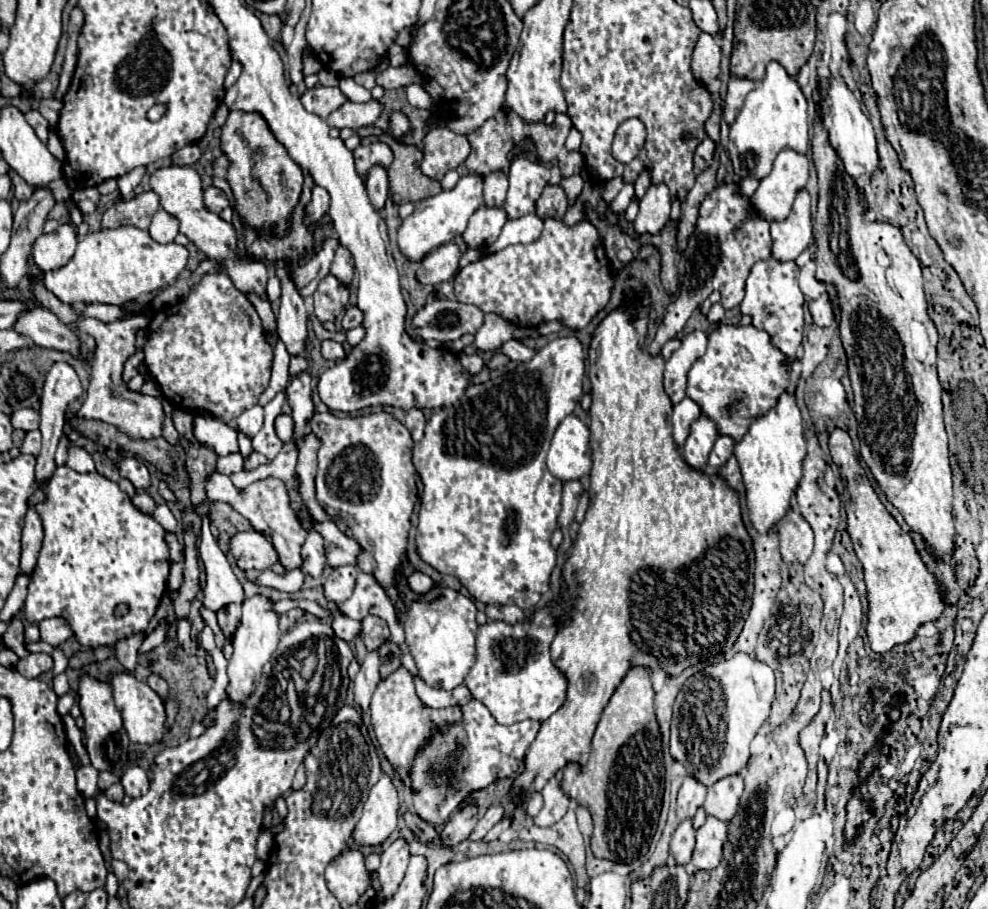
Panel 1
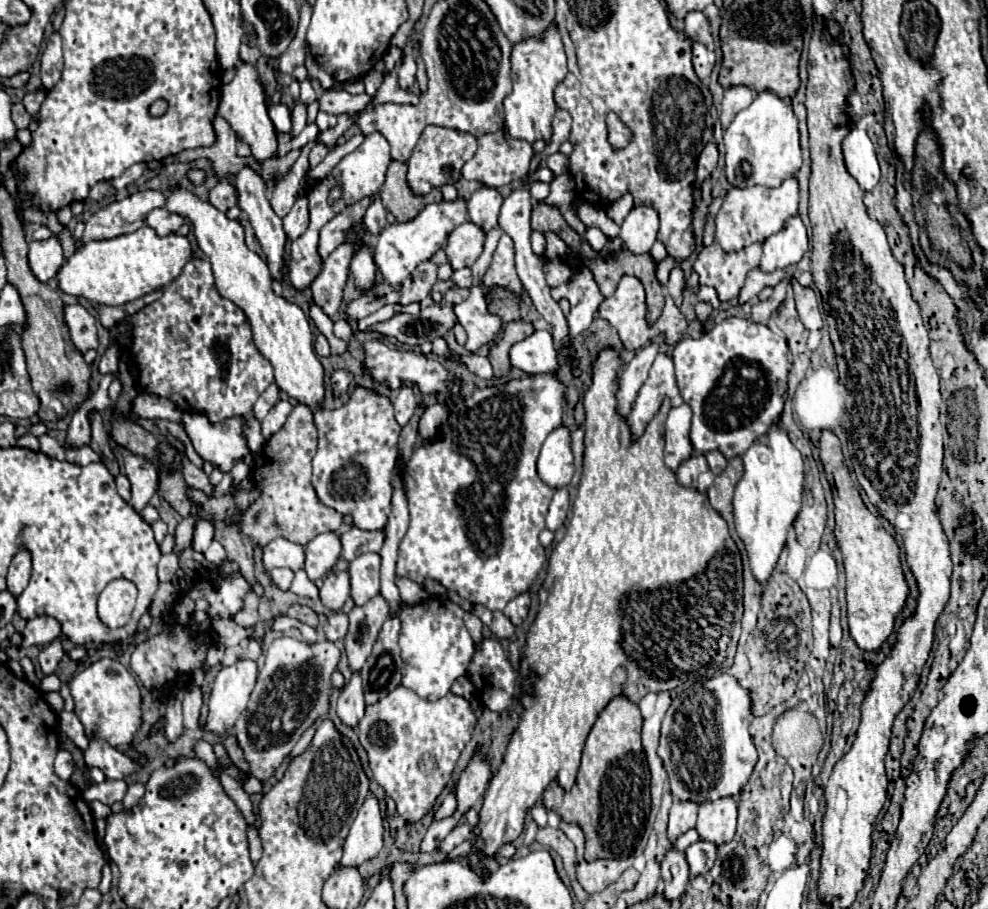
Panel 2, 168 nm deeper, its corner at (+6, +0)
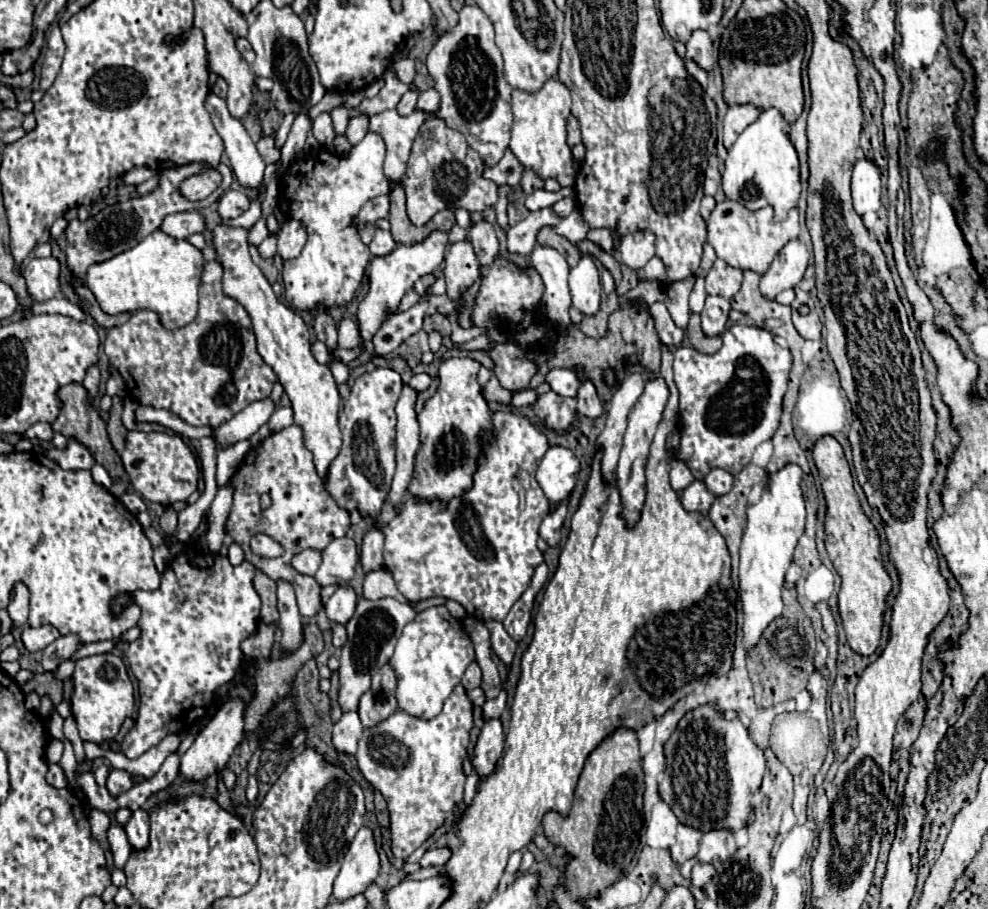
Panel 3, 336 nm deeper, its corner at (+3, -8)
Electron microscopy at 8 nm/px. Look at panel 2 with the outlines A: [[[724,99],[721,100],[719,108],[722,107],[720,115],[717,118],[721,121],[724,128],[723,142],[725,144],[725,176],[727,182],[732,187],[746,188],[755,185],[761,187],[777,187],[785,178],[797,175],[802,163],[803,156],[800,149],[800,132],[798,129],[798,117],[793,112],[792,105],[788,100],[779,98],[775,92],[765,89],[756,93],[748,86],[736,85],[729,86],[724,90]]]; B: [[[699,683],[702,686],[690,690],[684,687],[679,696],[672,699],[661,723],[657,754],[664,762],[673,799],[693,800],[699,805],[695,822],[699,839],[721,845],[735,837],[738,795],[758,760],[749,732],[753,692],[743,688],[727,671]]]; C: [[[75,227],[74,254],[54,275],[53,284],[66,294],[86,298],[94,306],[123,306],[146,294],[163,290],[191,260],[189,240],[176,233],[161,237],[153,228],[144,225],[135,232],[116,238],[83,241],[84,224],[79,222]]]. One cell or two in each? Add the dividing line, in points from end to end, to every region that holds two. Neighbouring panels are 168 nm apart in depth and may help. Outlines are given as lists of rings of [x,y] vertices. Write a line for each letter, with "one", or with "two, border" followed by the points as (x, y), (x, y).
A: two, border (757, 93), (752, 101), (731, 120), (725, 129)
B: two, border (737, 798), (726, 795), (714, 800), (704, 800), (699, 805)
C: one

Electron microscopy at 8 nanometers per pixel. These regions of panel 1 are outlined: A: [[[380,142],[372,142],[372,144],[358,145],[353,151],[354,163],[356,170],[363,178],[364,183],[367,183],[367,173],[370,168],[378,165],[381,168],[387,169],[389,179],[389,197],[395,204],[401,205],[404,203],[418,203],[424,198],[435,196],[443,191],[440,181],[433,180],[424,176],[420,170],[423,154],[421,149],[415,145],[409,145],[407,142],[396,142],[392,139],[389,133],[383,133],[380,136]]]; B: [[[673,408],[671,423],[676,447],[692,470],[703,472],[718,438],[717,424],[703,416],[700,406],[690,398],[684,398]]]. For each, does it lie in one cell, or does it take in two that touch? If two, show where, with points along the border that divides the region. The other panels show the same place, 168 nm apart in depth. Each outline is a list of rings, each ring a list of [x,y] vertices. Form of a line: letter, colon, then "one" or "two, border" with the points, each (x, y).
A: two, border (380, 141), (383, 141), (393, 154), (391, 164), (386, 168)
B: two, border (702, 416), (700, 415), (690, 425), (689, 434), (681, 449)

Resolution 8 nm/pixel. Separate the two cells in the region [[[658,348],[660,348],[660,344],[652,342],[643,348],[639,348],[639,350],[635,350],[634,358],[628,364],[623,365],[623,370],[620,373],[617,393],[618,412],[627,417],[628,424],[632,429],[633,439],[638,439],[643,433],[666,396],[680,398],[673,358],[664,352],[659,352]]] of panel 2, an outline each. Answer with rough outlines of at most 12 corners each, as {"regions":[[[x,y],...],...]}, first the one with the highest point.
{"regions":[[[652,342],[635,350],[623,365],[617,393],[618,412],[632,411],[642,383],[659,354]],[[659,352],[627,416],[633,439],[666,396],[680,398],[673,358]]]}

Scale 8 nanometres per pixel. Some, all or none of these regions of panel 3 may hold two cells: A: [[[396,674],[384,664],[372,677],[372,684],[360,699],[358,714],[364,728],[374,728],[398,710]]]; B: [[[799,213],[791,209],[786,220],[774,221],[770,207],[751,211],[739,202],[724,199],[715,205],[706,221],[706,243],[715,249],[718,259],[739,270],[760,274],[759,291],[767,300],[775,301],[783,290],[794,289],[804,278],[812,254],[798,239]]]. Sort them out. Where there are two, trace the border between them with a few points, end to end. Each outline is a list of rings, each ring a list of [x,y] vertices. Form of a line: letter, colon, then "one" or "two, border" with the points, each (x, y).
A: one
B: two, border (797, 239), (795, 238), (788, 242), (772, 259), (770, 266), (760, 275)

